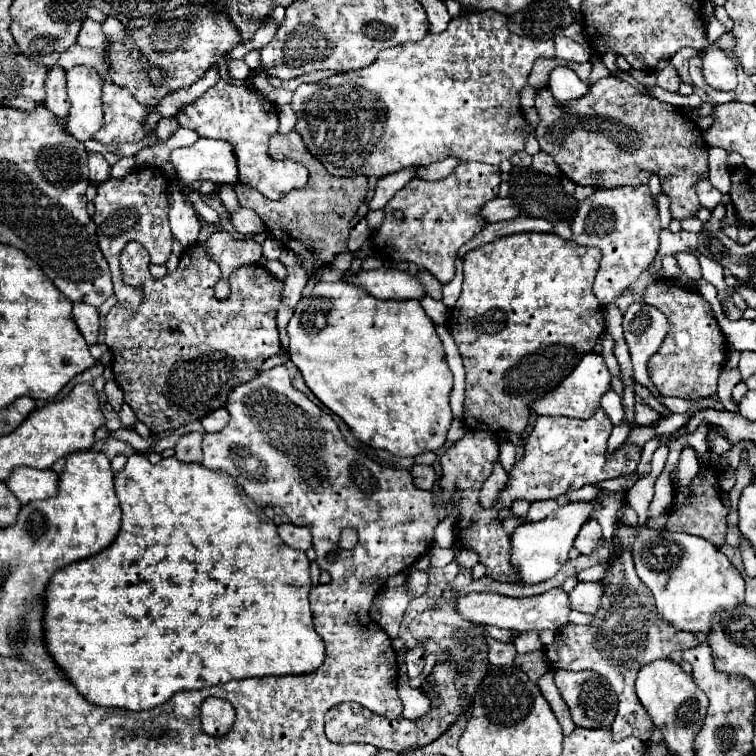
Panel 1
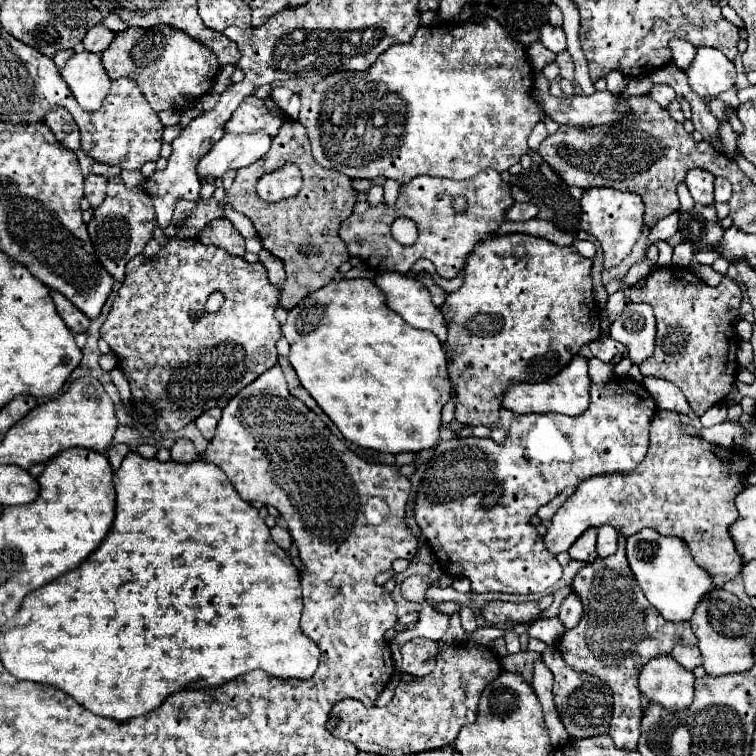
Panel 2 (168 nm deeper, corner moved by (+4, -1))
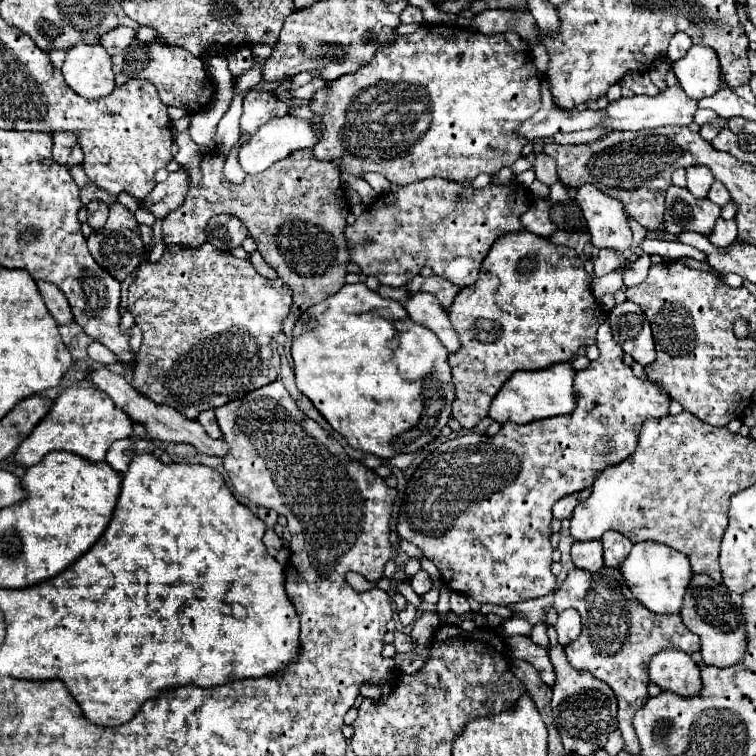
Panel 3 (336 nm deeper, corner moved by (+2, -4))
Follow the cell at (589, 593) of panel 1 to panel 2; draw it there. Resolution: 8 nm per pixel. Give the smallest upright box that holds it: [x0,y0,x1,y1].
[558,595,582,629]

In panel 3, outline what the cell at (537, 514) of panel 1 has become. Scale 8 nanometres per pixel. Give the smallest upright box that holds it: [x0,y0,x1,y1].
[552,488,590,520]

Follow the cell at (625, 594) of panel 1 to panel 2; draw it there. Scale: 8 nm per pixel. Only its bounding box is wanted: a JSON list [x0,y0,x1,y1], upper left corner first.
[558,535,696,751]

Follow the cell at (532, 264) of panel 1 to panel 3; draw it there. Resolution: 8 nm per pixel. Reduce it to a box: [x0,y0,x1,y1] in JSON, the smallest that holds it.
[448,230,606,430]

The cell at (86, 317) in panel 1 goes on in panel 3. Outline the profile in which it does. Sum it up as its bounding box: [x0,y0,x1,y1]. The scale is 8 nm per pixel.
[36,282,74,324]

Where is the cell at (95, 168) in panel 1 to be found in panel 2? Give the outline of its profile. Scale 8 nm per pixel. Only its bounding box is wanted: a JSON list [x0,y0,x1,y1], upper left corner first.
[84,175,106,209]

